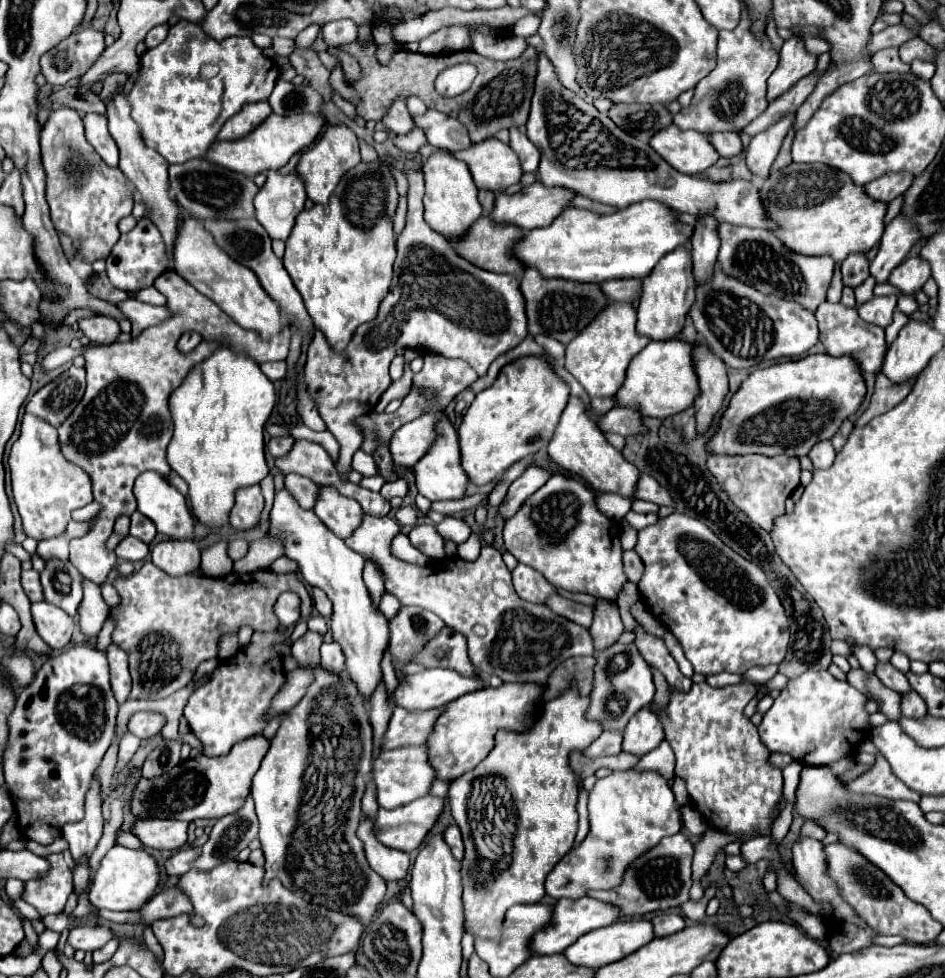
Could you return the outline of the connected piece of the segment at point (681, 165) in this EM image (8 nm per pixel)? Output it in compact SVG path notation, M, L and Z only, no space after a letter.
M675 125L661 129L649 145L677 171L685 175L699 175L719 159L717 149L705 133L681 131Z

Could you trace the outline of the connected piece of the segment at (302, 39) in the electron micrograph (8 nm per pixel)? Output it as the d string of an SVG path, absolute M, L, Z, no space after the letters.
M312 24L301 31L295 38L297 47L302 49L310 47L317 38L320 28L318 24Z

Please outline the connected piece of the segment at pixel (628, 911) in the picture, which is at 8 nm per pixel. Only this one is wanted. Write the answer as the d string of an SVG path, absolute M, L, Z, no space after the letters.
M677 833L671 837L665 837L649 849L645 855L635 859L623 873L623 881L607 891L589 891L587 895L593 899L599 899L603 903L615 905L621 909L623 915L645 915L649 911L679 907L685 901L689 901L689 889L693 885L691 881L691 859L693 859L693 845L691 841Z

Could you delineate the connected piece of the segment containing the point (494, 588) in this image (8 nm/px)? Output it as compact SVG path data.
M363 515L361 525L351 533L351 537L345 539L345 545L357 551L359 555L363 555L365 561L375 563L381 569L385 591L395 595L403 607L415 605L415 607L429 609L437 617L441 617L447 627L463 633L469 645L469 659L483 677L497 675L503 679L503 683L545 683L549 673L557 667L557 663L569 657L575 657L575 655L595 653L593 639L585 627L553 613L547 605L527 603L517 597L513 583L511 583L511 571L505 567L501 553L493 545L485 545L477 561L463 561L461 557L447 557L443 561L435 561L425 567L419 567L419 565L403 563L389 553L391 539L397 533L399 533L399 527L393 519Z

